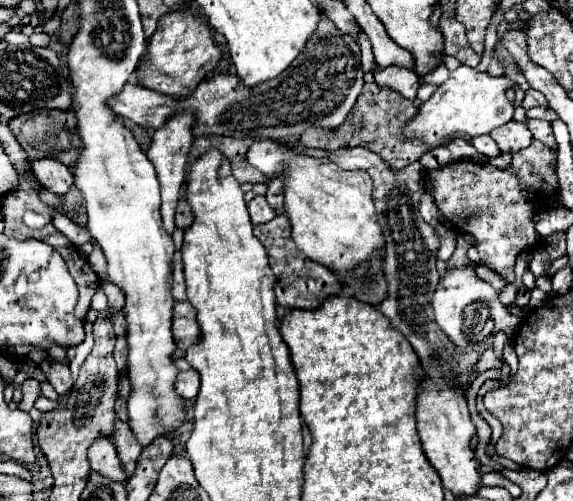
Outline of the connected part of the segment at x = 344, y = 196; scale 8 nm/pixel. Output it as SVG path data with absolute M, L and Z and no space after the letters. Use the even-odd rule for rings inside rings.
M258 140L258 142L254 142L254 144L250 146L250 150L248 150L248 162L250 162L254 168L258 168L260 172L268 174L270 178L282 178L282 180L284 180L284 184L286 184L286 188L284 188L284 208L286 208L286 216L288 216L290 222L292 222L292 238L294 238L296 246L298 246L310 260L314 260L314 262L318 262L318 264L324 264L324 266L330 268L332 272L350 272L350 270L354 270L358 264L370 260L370 256L372 256L376 250L380 250L380 252L384 250L384 244L386 244L386 242L384 242L382 228L380 228L380 224L378 224L378 216L376 216L374 202L372 202L372 180L370 180L370 176L368 176L366 172L362 172L362 170L342 170L342 168L338 168L334 162L330 162L328 158L296 156L290 148L282 146L280 142L274 142L274 140Z

